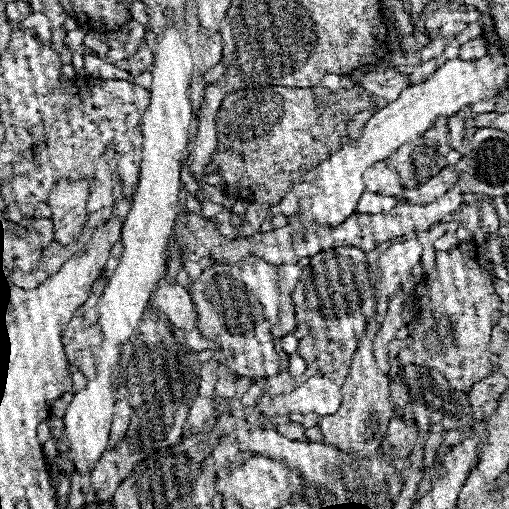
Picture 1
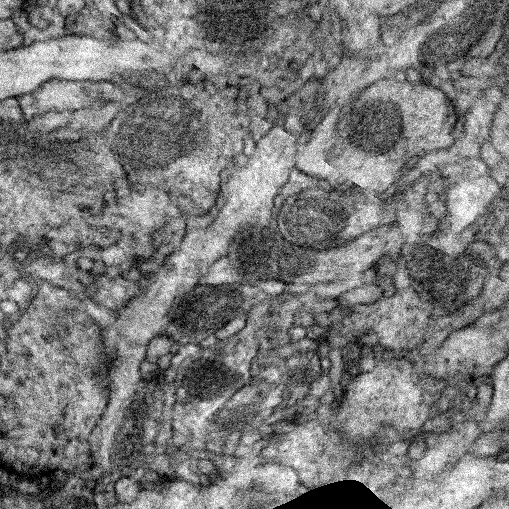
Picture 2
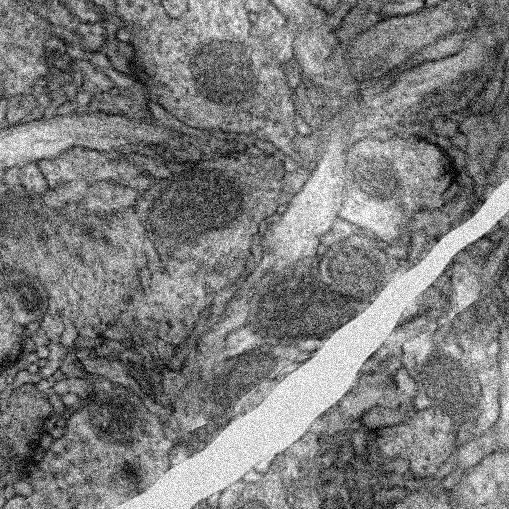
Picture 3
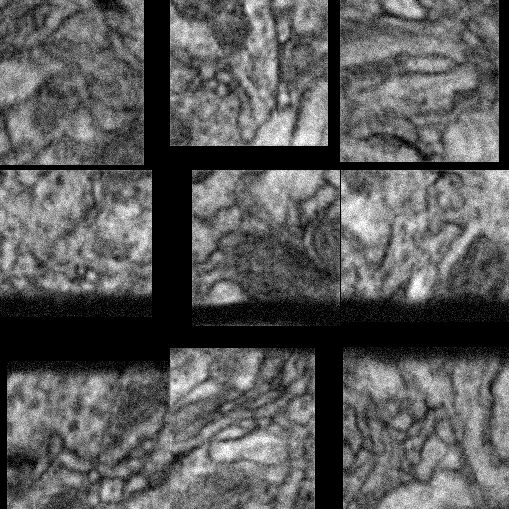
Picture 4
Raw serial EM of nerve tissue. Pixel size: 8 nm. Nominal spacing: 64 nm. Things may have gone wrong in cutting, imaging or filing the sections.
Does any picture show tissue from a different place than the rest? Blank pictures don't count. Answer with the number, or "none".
none

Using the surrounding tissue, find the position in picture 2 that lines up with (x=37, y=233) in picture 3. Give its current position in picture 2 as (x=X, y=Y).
(x=2, y=156)

